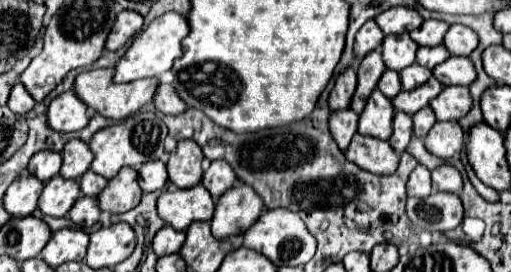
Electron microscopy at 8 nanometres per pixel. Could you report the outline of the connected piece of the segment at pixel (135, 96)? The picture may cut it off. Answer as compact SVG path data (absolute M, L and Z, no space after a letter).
M103 68L103 70L89 70L89 72L81 72L75 80L75 94L81 96L81 100L97 110L99 114L103 114L105 118L113 118L113 120L123 120L135 112L139 112L145 104L153 102L157 88L159 88L159 80L157 78L143 78L137 82L129 82L129 84L117 84L113 82L113 74L115 68Z

